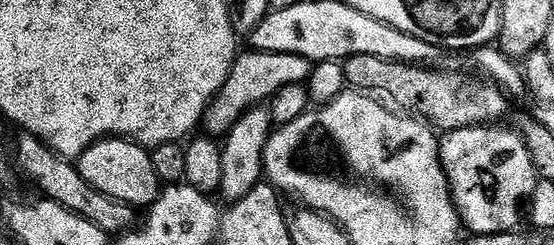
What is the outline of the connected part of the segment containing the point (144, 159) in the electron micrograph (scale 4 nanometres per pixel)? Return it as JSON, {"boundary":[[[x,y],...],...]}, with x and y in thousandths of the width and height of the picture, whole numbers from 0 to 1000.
{"boundary":[[[218,559],[175,576],[139,645],[137,669],[144,714],[152,714],[152,731],[173,763],[173,780],[188,780],[188,796],[222,820],[226,837],[269,845],[285,808],[289,743],[274,682],[271,624],[244,576]]]}

